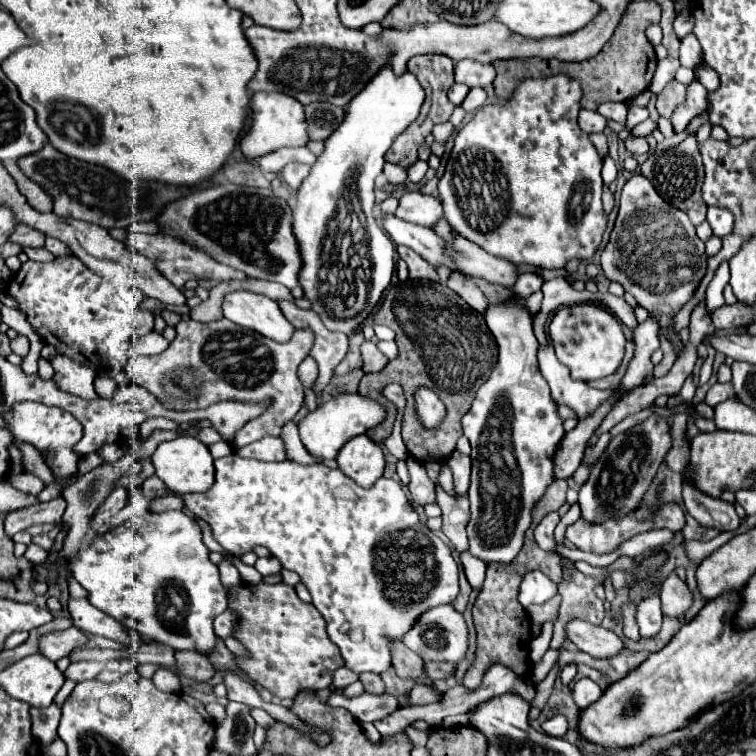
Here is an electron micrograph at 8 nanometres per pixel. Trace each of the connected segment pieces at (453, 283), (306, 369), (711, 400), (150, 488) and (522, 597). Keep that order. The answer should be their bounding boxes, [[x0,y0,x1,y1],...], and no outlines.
[[448,274,488,314],[298,356,318,412],[706,382,736,408],[142,476,166,500],[518,570,556,608]]

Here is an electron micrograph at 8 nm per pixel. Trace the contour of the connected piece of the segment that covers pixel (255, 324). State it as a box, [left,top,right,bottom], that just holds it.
[222,290,294,342]

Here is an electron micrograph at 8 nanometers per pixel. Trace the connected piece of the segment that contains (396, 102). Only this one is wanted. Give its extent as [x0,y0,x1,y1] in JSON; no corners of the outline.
[292,66,424,336]

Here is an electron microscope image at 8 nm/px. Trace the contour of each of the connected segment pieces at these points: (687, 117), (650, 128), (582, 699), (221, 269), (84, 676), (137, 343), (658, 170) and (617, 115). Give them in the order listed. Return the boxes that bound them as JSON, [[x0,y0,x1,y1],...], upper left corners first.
[[670,80,708,132],[631,119,657,137],[572,678,602,710],[126,234,246,288],[66,660,104,682],[132,332,170,356],[640,134,708,226],[598,102,628,124]]

